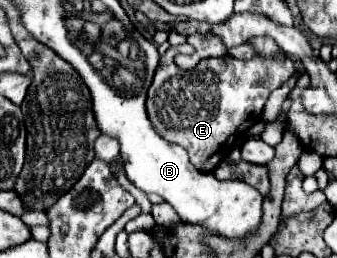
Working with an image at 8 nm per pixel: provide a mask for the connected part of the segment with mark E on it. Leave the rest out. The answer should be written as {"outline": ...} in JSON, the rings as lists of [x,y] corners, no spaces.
{"outline":[[[189,43],[179,45],[179,47],[169,47],[167,53],[161,57],[159,67],[155,71],[155,77],[153,77],[153,83],[147,91],[147,103],[145,103],[147,115],[149,115],[153,129],[163,139],[187,149],[189,159],[191,159],[195,169],[209,173],[221,161],[227,159],[227,155],[235,147],[235,141],[253,125],[253,121],[263,119],[263,105],[265,105],[269,93],[273,89],[281,87],[295,73],[295,67],[293,67],[293,61],[289,57],[287,59],[265,59],[265,57],[257,55],[251,61],[241,61],[241,59],[235,59],[231,55],[225,55],[219,59],[213,59],[213,57],[201,59],[195,69],[181,71],[173,61],[177,53],[193,53],[193,47]]]}

